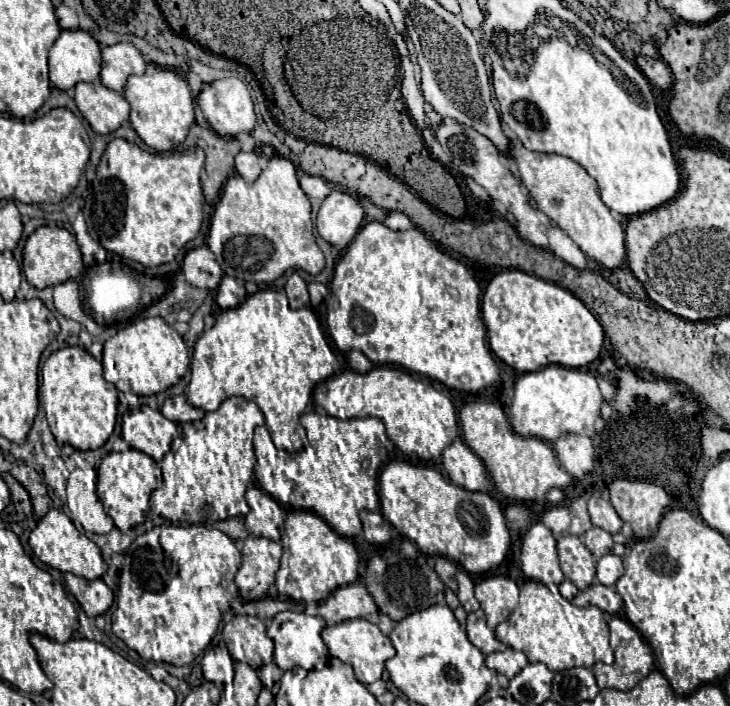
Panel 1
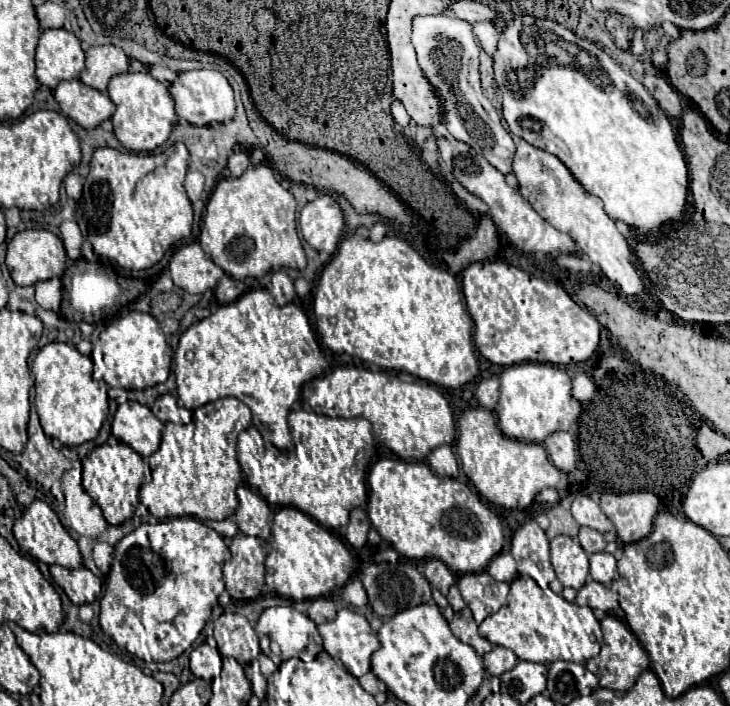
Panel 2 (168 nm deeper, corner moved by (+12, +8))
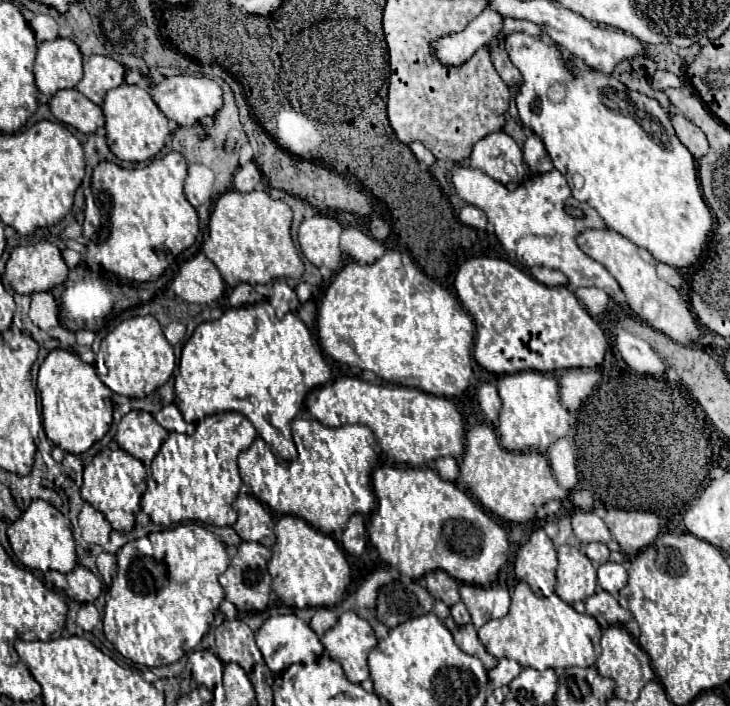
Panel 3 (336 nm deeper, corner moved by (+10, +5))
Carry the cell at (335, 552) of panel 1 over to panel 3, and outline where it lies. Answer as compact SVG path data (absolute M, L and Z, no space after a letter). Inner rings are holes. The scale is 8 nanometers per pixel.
M282 516L274 526L274 534L276 544L272 560L268 562L268 572L272 576L272 590L278 598L290 608L334 608L350 584L350 566L336 542L310 528L298 516Z

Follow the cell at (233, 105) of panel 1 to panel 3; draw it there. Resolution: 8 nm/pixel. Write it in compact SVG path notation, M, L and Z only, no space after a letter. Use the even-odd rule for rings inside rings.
M172 76L150 86L150 96L166 118L174 120L178 126L194 126L204 116L214 116L222 106L222 88L212 78L198 76Z

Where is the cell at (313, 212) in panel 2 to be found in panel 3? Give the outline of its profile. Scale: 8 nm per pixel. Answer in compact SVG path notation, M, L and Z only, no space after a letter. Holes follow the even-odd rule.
M314 214L304 220L298 228L298 244L302 254L314 266L326 266L332 272L340 268L342 252L340 252L340 224L324 214Z

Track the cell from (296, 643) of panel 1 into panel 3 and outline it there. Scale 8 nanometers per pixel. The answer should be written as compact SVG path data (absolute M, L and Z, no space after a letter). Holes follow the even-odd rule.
M296 614L270 616L262 628L256 632L256 644L270 666L272 672L278 674L278 650L288 644L298 644L306 656L306 660L316 660L324 646L320 644L316 632L302 622Z

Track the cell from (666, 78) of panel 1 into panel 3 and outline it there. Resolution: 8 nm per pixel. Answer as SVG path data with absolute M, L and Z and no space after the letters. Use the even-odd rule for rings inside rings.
M674 114L672 116L672 126L674 126L678 138L682 140L682 144L692 152L692 156L696 160L708 154L708 140L706 140L704 132L700 128L696 128L690 120L686 120L684 116Z

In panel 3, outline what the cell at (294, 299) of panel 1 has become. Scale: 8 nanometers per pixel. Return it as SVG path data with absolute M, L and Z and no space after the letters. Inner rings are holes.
M276 280L272 286L272 296L268 300L278 318L284 318L288 312L296 312L300 308L300 300L296 298L296 292L284 282L284 280Z

